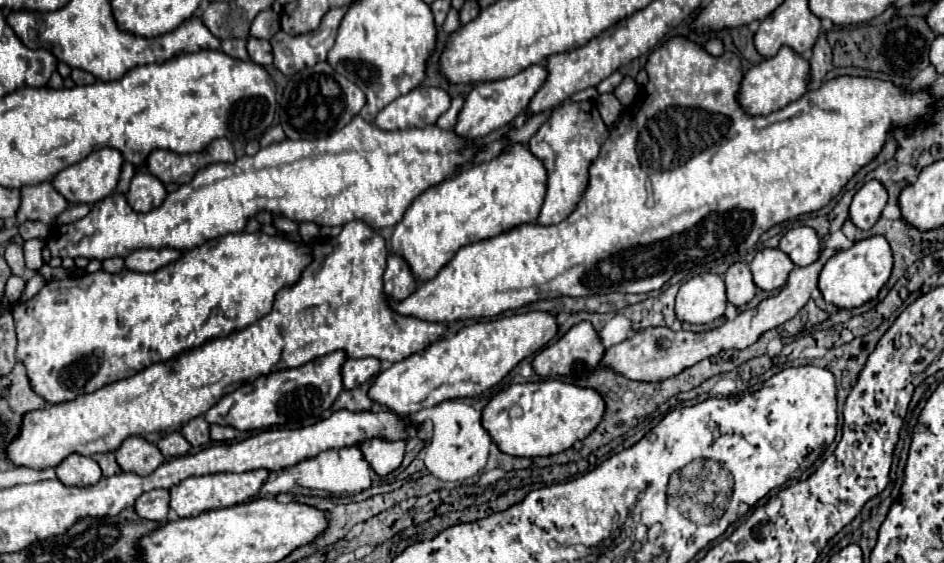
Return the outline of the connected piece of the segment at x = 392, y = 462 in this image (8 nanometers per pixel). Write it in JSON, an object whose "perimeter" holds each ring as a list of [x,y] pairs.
{"perimeter":[[[369,439],[363,441],[359,449],[363,451],[363,457],[377,475],[387,475],[401,465],[405,453],[405,441]]]}

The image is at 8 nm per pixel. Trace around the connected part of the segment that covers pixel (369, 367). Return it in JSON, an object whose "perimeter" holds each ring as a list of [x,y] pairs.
{"perimeter":[[[375,357],[365,359],[347,359],[343,365],[343,385],[345,389],[353,389],[365,381],[369,381],[373,375],[377,375],[381,369],[381,361]]]}

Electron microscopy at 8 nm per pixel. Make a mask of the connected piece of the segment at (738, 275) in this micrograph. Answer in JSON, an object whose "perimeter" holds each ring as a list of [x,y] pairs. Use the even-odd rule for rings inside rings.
{"perimeter":[[[733,263],[727,269],[723,281],[725,281],[725,287],[727,287],[727,301],[731,305],[741,307],[755,297],[757,287],[753,283],[753,277],[751,277],[747,263]]]}

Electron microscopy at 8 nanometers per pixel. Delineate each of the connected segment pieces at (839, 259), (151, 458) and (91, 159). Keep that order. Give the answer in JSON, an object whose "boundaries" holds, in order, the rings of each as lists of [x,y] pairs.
{"boundaries":[[[[873,235],[853,243],[849,249],[835,253],[823,267],[819,277],[819,291],[827,303],[837,305],[839,309],[853,309],[871,299],[875,299],[881,287],[887,283],[893,269],[893,257],[889,243],[881,235]]],[[[127,437],[115,455],[123,471],[137,475],[149,475],[165,461],[157,445],[145,441],[143,437]]],[[[103,147],[99,151],[89,153],[83,161],[69,165],[61,173],[57,173],[57,177],[53,179],[53,185],[69,203],[93,205],[93,203],[109,197],[109,193],[115,191],[117,181],[119,181],[119,173],[121,173],[121,165],[123,165],[123,155],[117,149]]]]}

